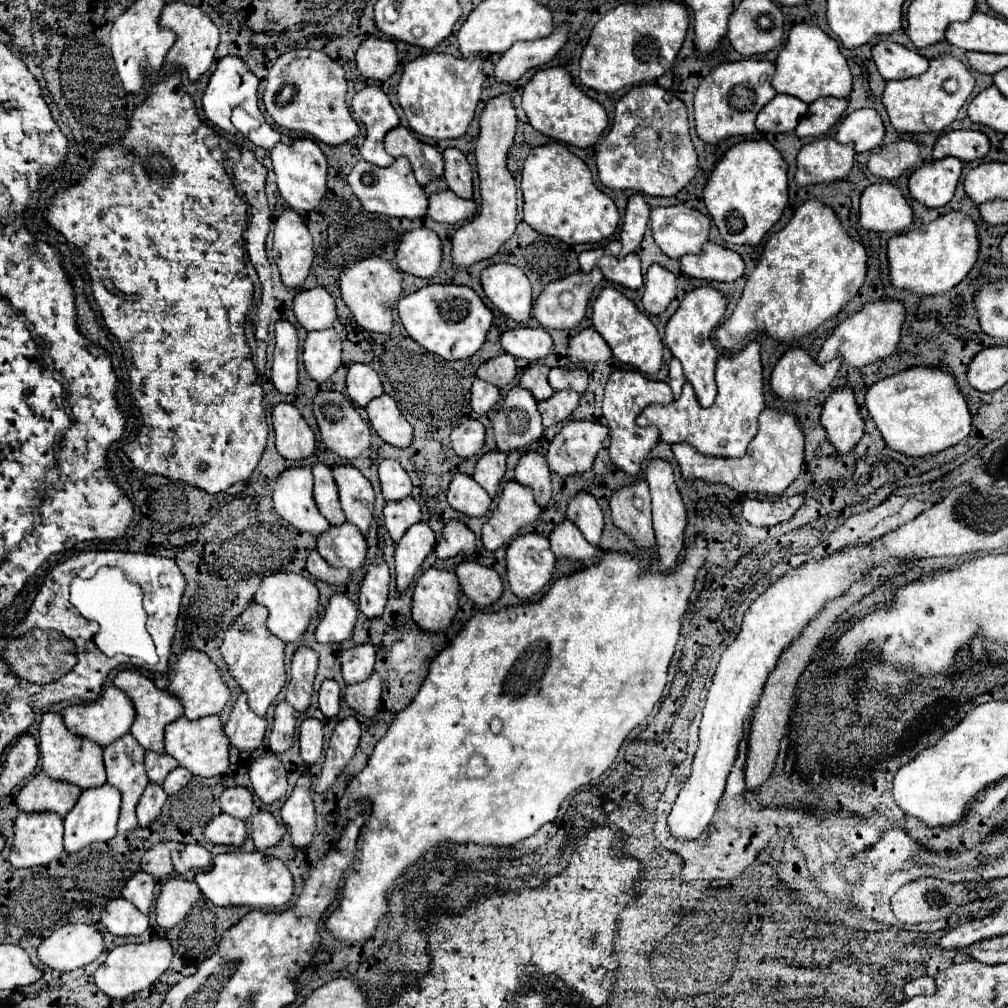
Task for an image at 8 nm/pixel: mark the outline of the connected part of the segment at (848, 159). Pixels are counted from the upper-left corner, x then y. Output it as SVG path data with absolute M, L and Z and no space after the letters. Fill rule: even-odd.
M819 138L799 150L795 182L807 186L841 180L853 168L853 160L853 144L843 146L835 138Z

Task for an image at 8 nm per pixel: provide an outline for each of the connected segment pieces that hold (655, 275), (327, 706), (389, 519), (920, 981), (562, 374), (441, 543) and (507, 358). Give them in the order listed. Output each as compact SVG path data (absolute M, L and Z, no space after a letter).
M649 266L645 274L645 292L643 292L643 306L649 314L661 314L669 302L675 298L675 274L665 270L663 266Z
M323 680L319 688L319 710L325 718L333 718L339 712L339 684L335 680Z
M413 498L387 502L383 508L383 518L389 536L393 538L393 542L399 542L409 526L421 522L421 508Z
M921 976L917 980L911 980L907 986L905 986L905 996L907 998L913 998L913 996L929 996L937 992L937 984L933 978L929 976Z
M551 368L549 370L549 384L555 390L575 390L575 392L585 392L587 390L587 380L589 374L583 368Z
M443 520L441 538L435 542L435 554L441 560L447 560L457 554L475 552L475 534L461 520Z
M501 354L497 358L491 358L477 368L477 378L491 382L497 388L507 386L515 378L515 374L517 374L517 366L511 354Z

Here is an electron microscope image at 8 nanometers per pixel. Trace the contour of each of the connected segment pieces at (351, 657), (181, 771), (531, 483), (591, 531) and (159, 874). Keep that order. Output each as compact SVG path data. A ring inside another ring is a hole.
M361 644L341 652L341 672L345 684L355 684L373 674L377 650L371 644Z
M177 766L173 772L169 772L169 776L163 782L163 788L167 794L173 794L177 790L181 790L183 786L187 786L187 782L193 778L193 774L181 766Z
M527 452L519 458L515 466L515 480L523 486L533 488L535 502L545 508L551 498L551 474L545 458L537 452Z
M579 492L569 500L567 516L573 524L577 524L581 534L593 546L599 544L601 530L603 530L603 512L601 512L601 506L597 504L597 500L589 492Z
M159 842L151 846L141 858L141 870L151 874L155 880L161 880L173 872L171 850L183 850L181 842Z

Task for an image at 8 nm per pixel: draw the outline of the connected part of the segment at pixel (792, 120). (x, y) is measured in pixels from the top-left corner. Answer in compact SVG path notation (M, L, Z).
M777 94L769 104L763 106L763 110L757 114L757 130L759 132L791 132L799 124L799 120L807 114L807 104L787 96Z

